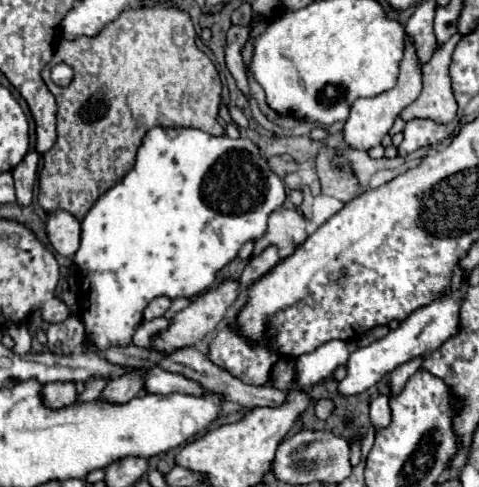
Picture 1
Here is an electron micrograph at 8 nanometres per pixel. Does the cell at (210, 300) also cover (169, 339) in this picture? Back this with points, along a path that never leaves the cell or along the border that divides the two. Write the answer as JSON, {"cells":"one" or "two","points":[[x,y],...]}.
{"cells":"one","points":[[192,321]]}

